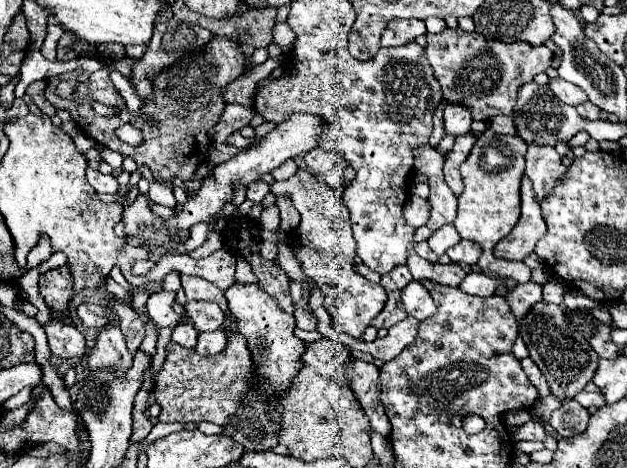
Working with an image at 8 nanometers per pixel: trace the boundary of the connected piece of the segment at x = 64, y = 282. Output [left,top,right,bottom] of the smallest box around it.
[38,265,74,313]

